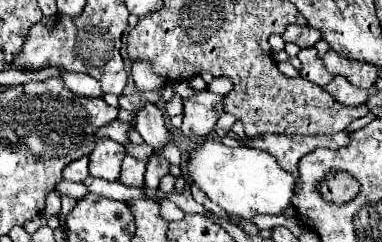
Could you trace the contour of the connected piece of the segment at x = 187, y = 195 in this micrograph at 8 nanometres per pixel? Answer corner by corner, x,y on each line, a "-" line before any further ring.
188,183
185,184
183,192
173,191
172,193
167,193
165,198
174,202
185,214
201,214
206,216
208,213
204,206
193,199

